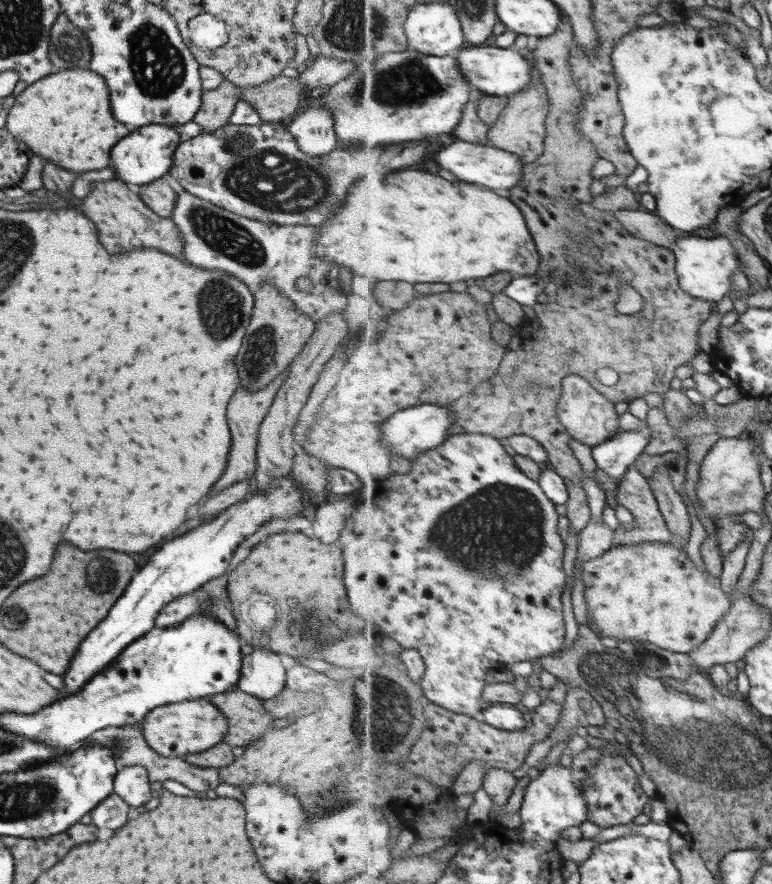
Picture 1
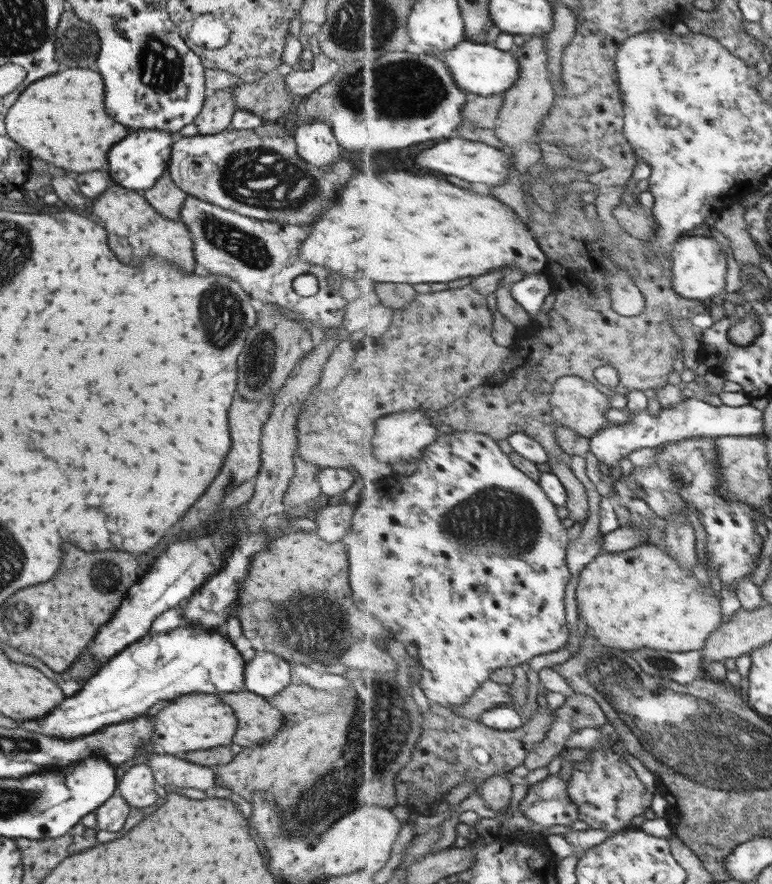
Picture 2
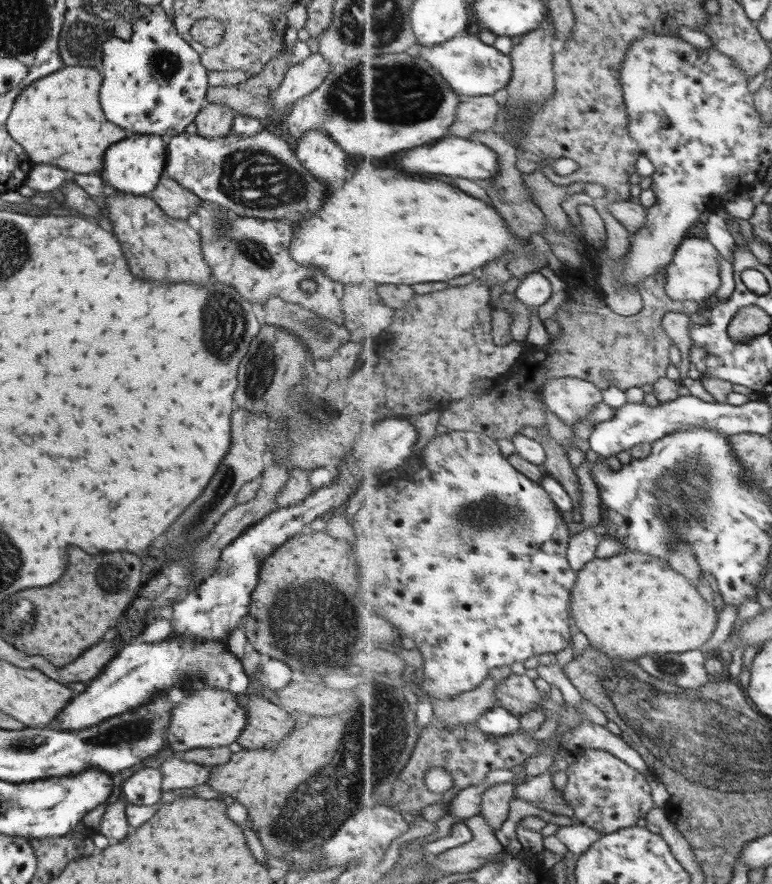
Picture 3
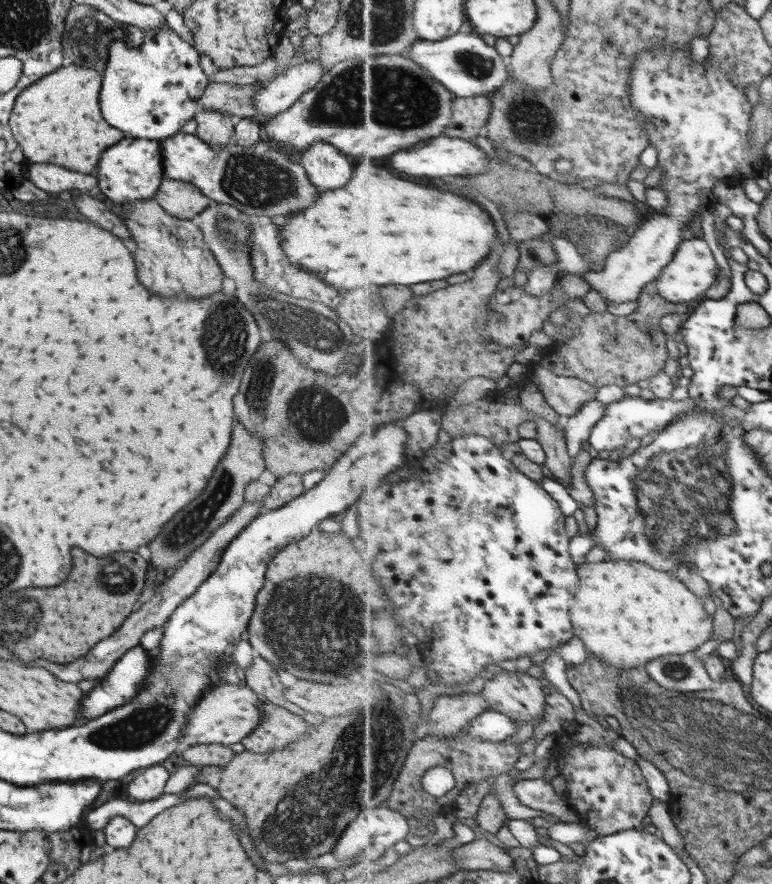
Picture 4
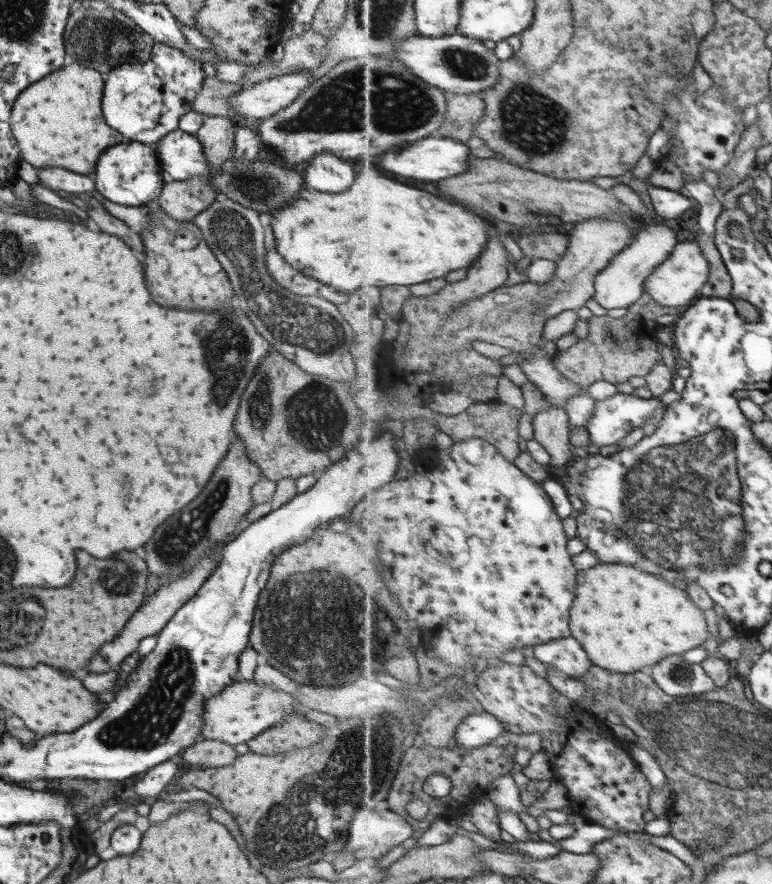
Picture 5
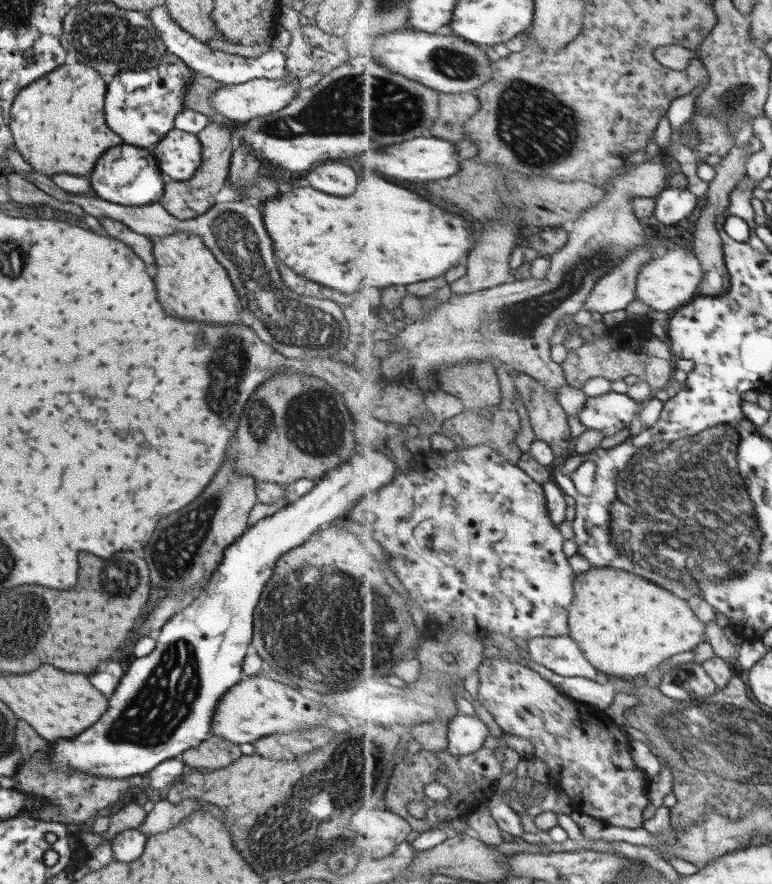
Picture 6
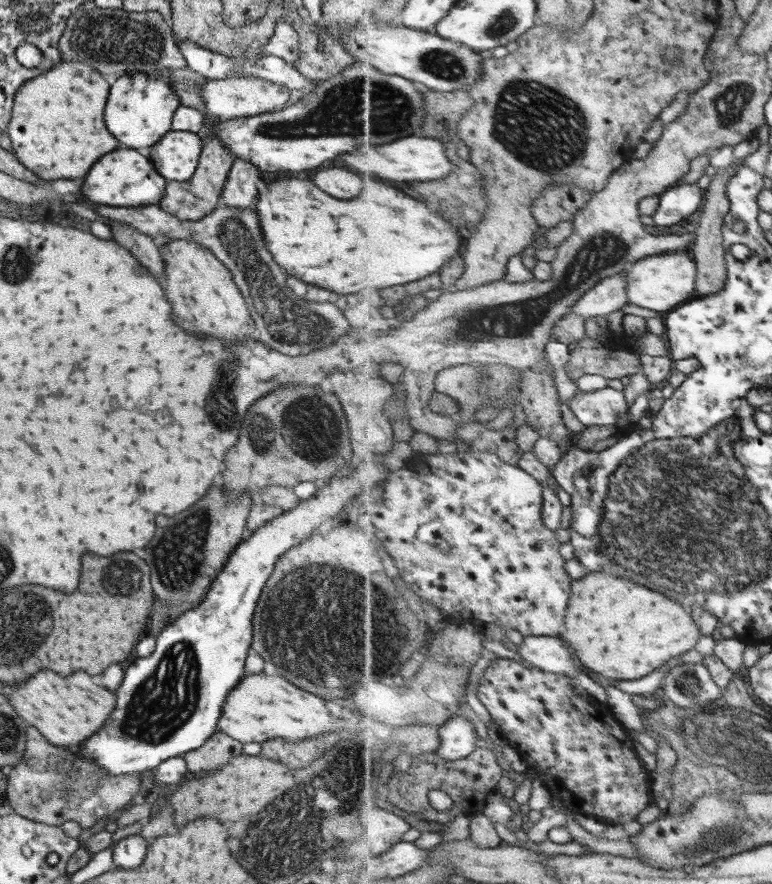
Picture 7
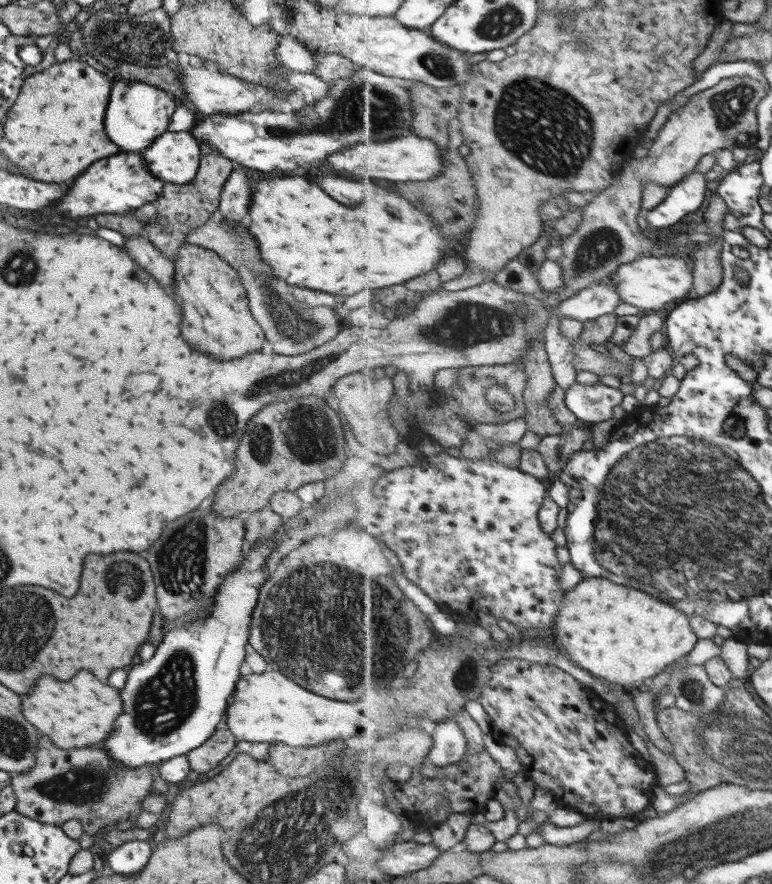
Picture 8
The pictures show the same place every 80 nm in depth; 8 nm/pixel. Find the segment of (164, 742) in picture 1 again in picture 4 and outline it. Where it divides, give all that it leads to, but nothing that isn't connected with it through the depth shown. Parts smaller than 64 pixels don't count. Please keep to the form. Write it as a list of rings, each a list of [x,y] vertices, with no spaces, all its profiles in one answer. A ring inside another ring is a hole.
[[[218,684],[203,692],[198,702],[192,706],[192,712],[185,720],[185,727],[179,740],[178,750],[183,753],[196,744],[222,744],[231,746],[240,743],[254,727],[258,726],[262,713],[262,704],[267,703],[265,696],[256,694],[248,686],[235,684]]]

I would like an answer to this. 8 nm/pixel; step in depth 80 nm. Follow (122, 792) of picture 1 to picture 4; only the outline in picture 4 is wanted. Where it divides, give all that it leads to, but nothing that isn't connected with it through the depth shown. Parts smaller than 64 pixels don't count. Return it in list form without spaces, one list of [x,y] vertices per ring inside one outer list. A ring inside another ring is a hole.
[[[154,765],[142,770],[136,778],[128,784],[127,791],[131,798],[138,802],[154,800],[164,793],[164,787],[170,774],[164,765]]]

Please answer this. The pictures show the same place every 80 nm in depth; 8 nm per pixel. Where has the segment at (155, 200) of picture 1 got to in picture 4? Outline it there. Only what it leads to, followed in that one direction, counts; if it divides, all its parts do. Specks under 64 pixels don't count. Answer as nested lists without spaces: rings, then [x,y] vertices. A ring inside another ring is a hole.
[[[163,179],[158,192],[152,197],[170,216],[191,220],[200,214],[210,202],[210,198],[190,182]]]

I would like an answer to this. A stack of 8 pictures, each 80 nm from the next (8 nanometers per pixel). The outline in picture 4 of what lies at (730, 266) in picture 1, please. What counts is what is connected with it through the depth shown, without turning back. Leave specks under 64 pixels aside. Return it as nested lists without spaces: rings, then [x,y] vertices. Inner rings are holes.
[[[702,238],[686,240],[676,253],[675,259],[658,278],[662,298],[674,304],[700,303],[706,294],[719,282],[719,267],[710,244]]]

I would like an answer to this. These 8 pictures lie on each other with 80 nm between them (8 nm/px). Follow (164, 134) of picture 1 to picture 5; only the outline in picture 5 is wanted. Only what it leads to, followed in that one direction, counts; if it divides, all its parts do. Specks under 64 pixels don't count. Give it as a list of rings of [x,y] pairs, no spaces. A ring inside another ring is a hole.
[[[138,141],[116,144],[108,148],[96,166],[96,190],[110,202],[124,206],[140,206],[156,203],[160,197],[164,181],[163,169],[158,160],[157,143],[146,144]]]

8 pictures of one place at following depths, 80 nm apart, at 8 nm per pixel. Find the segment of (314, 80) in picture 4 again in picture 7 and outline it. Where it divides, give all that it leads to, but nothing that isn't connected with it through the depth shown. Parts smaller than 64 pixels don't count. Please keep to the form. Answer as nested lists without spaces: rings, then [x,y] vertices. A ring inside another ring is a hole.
[[[231,76],[222,80],[207,78],[203,84],[203,99],[206,105],[206,114],[218,116],[222,122],[226,122],[233,118],[278,112],[286,106],[286,102],[290,98],[290,91],[287,86],[256,77]]]

